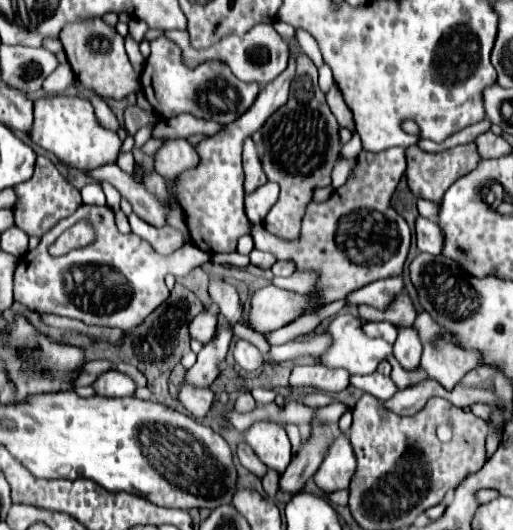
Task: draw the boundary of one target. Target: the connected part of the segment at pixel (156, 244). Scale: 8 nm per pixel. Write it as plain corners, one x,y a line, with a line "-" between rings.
130,213
128,221
132,227
132,233
136,233
140,239
150,243
150,247
160,255
170,255
185,243
182,233
178,233
174,227
156,229
146,221
142,221
136,213

